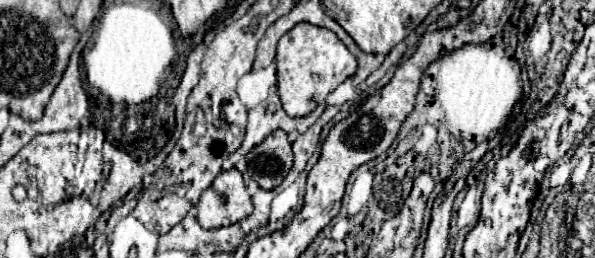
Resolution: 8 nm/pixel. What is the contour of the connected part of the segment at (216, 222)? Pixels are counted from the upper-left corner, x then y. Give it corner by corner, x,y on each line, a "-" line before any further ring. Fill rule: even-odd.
232,168
228,172
220,172
212,186
202,192
200,202
196,204
198,224
206,230
230,226
248,218
252,208
242,174

